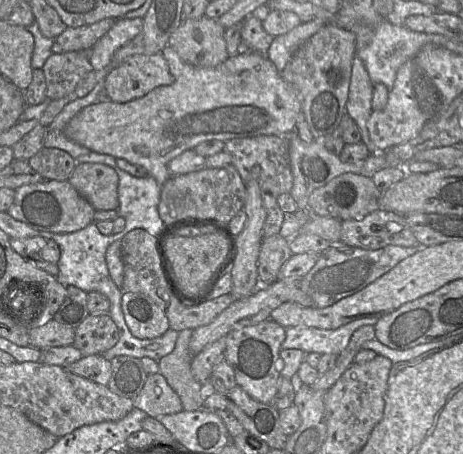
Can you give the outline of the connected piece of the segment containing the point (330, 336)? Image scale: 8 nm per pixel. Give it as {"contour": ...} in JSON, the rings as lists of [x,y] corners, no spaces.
{"contour":[[[374,317],[360,318],[335,330],[327,330],[308,326],[286,328],[286,338],[282,349],[298,349],[305,353],[340,355],[348,346],[353,333],[360,327],[375,327],[378,319]]]}

